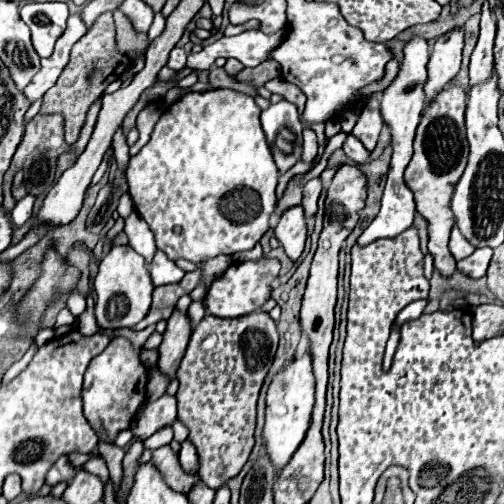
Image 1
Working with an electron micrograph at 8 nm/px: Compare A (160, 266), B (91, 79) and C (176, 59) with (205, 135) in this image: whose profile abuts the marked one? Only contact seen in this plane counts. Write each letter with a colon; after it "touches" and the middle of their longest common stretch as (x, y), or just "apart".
A: touches (165, 254)
B: apart
C: apart

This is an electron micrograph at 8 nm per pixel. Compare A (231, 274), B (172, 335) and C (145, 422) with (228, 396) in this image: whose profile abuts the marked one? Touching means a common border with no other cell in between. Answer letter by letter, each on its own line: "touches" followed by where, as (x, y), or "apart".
A: touches (232, 317)
B: touches (180, 361)
C: touches (176, 408)

